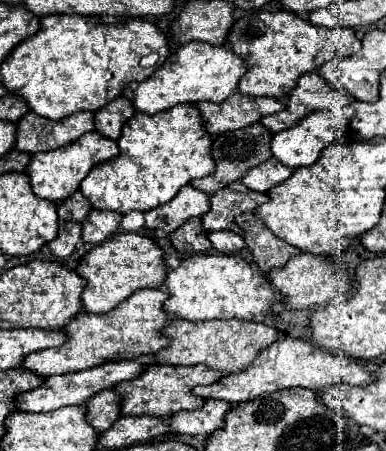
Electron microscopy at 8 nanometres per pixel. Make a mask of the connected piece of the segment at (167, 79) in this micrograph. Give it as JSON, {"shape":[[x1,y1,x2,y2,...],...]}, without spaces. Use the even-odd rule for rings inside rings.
{"shape":[[188,42,168,56,162,68,158,68,148,80,128,84,124,96,132,106,144,114,158,114,176,104,196,104,202,100,222,102,238,90,240,78,246,74,246,62,234,54,228,46,212,46,206,42]]}

